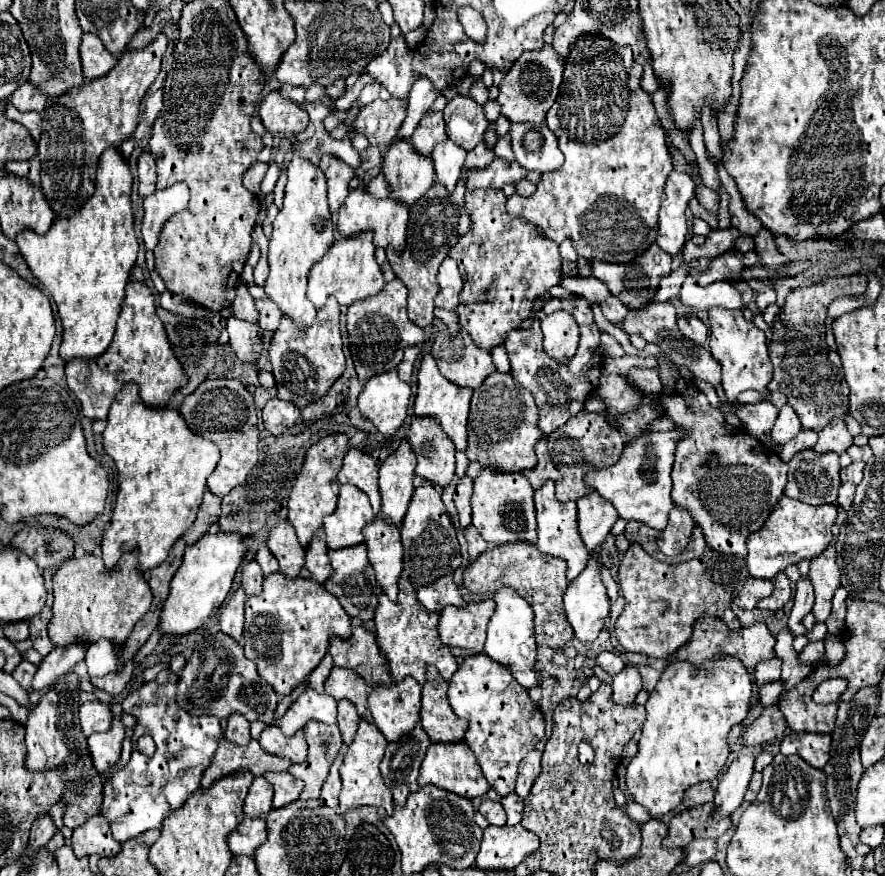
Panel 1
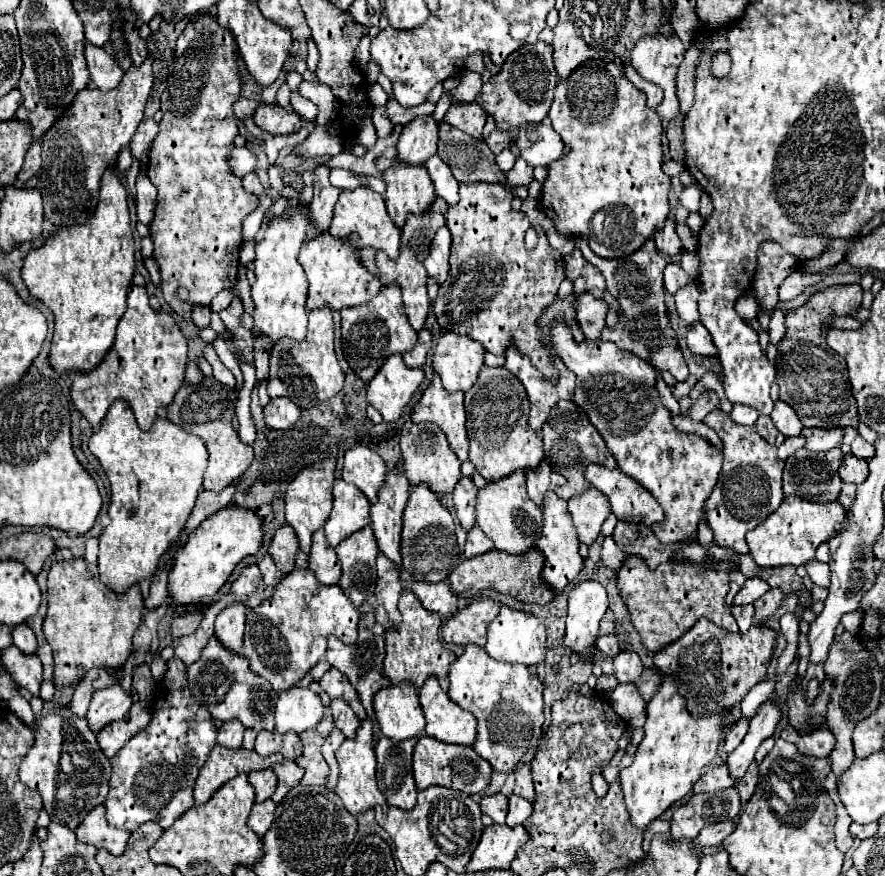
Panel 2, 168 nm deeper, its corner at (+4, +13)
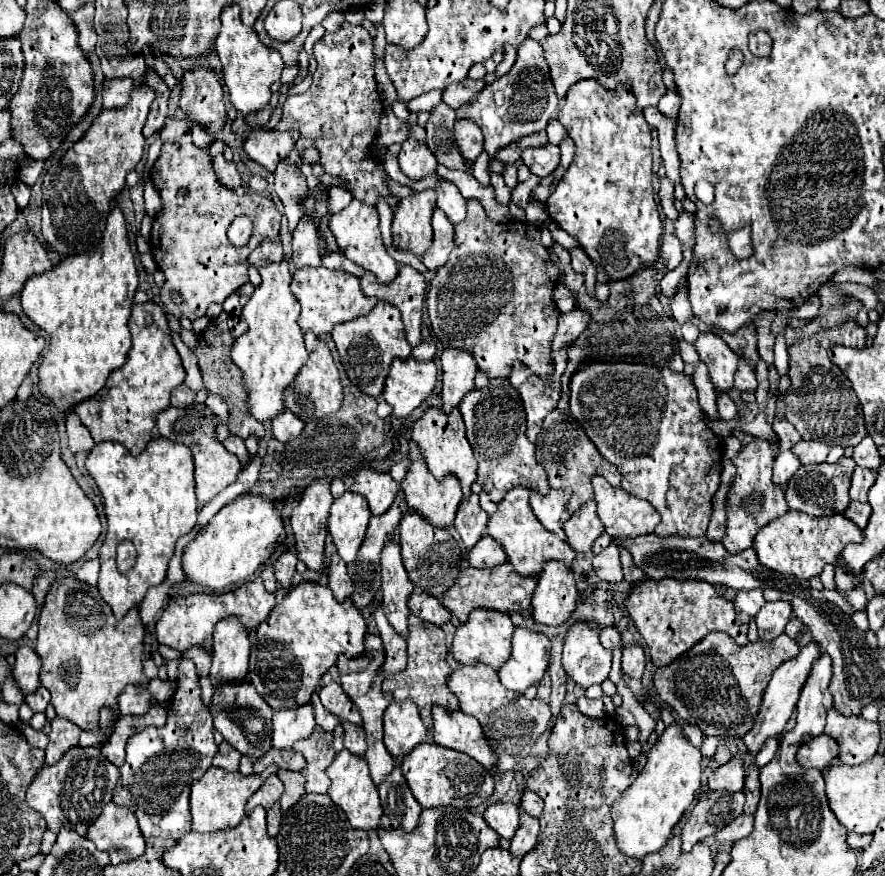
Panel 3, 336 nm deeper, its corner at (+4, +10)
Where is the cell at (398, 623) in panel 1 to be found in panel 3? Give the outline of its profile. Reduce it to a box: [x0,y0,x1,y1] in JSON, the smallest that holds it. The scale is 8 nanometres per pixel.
[383,615,457,727]

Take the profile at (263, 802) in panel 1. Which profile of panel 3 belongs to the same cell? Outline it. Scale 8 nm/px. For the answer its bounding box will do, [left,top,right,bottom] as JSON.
[245,775,283,815]

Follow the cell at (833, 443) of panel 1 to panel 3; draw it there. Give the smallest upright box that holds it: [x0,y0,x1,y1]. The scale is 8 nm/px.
[791,439,829,463]

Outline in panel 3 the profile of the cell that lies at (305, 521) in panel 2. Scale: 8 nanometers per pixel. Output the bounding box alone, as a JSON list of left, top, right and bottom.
[291,479,333,571]

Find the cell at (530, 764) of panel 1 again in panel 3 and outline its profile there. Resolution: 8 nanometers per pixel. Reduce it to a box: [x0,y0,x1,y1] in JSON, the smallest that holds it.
[521,789,543,817]

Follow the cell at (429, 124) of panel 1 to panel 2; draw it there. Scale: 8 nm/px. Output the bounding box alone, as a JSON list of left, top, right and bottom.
[397,116,437,166]

